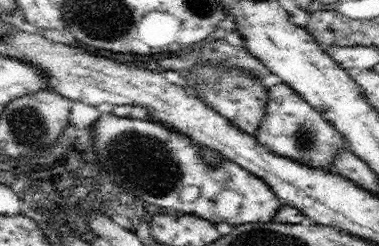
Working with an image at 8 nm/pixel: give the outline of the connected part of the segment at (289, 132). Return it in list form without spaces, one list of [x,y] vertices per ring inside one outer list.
[[[283,82],[269,89],[265,117],[255,137],[263,147],[274,154],[293,159],[301,165],[326,170],[334,170],[333,161],[339,157],[340,151],[343,148],[349,149],[341,132],[337,131],[332,123],[325,121],[314,107],[297,94],[297,91]]]

